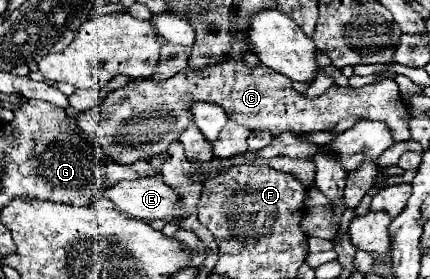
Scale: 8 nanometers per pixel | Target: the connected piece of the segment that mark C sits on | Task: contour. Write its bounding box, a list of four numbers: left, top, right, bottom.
[76,58,412,166]

